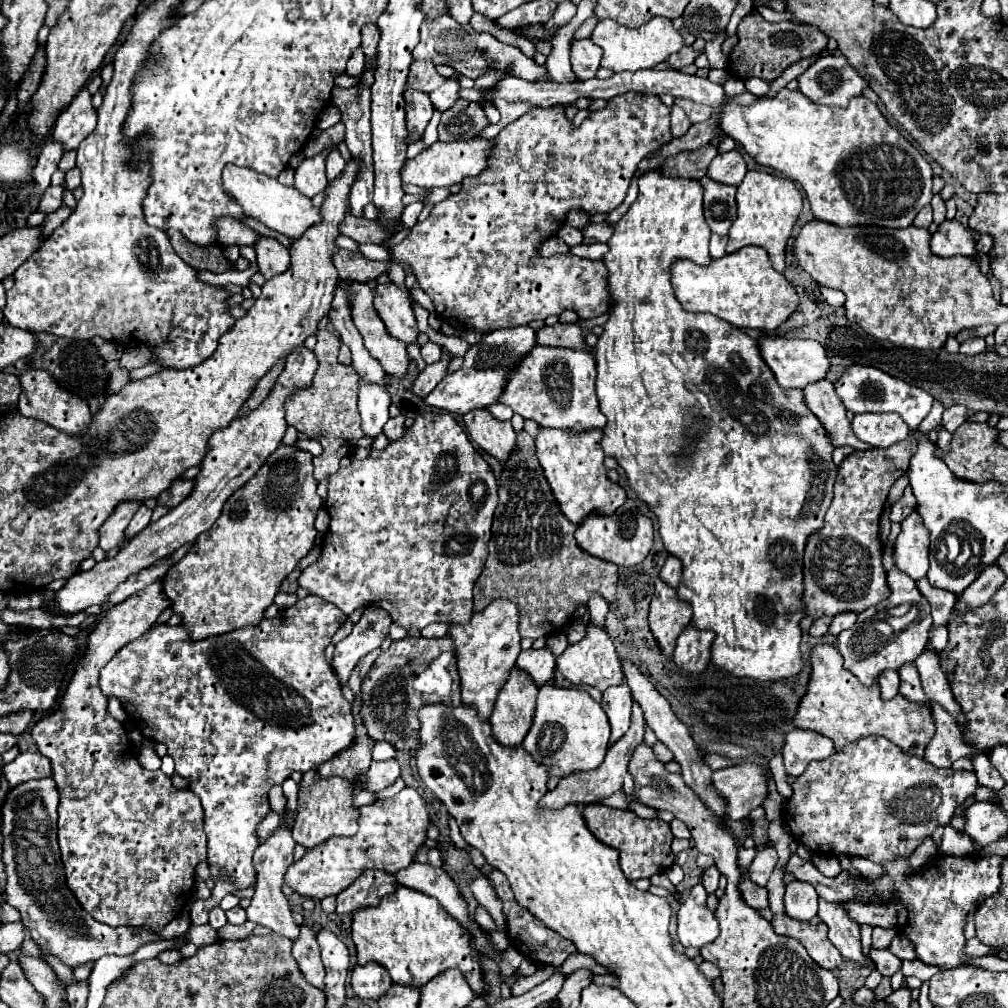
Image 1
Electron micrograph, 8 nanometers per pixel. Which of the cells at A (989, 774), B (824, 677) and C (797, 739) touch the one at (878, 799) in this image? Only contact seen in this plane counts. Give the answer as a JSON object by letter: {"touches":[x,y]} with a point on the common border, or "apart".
{"A":{"touches":[976,778]},"B":{"touches":[888,740]},"C":{"touches":[811,762]}}

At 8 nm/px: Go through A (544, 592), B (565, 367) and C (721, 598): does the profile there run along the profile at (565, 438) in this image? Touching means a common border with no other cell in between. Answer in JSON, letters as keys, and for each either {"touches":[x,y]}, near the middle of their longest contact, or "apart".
{"A":{"touches":[550,486]},"B":{"touches":[570,432]},"C":{"touches":[601,444]}}

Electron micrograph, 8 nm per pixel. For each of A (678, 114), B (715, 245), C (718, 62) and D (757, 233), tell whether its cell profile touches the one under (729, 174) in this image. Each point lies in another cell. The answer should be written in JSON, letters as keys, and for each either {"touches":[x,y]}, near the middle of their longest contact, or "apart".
{"A":"apart","B":"apart","C":"apart","D":{"touches":[742,179]}}

